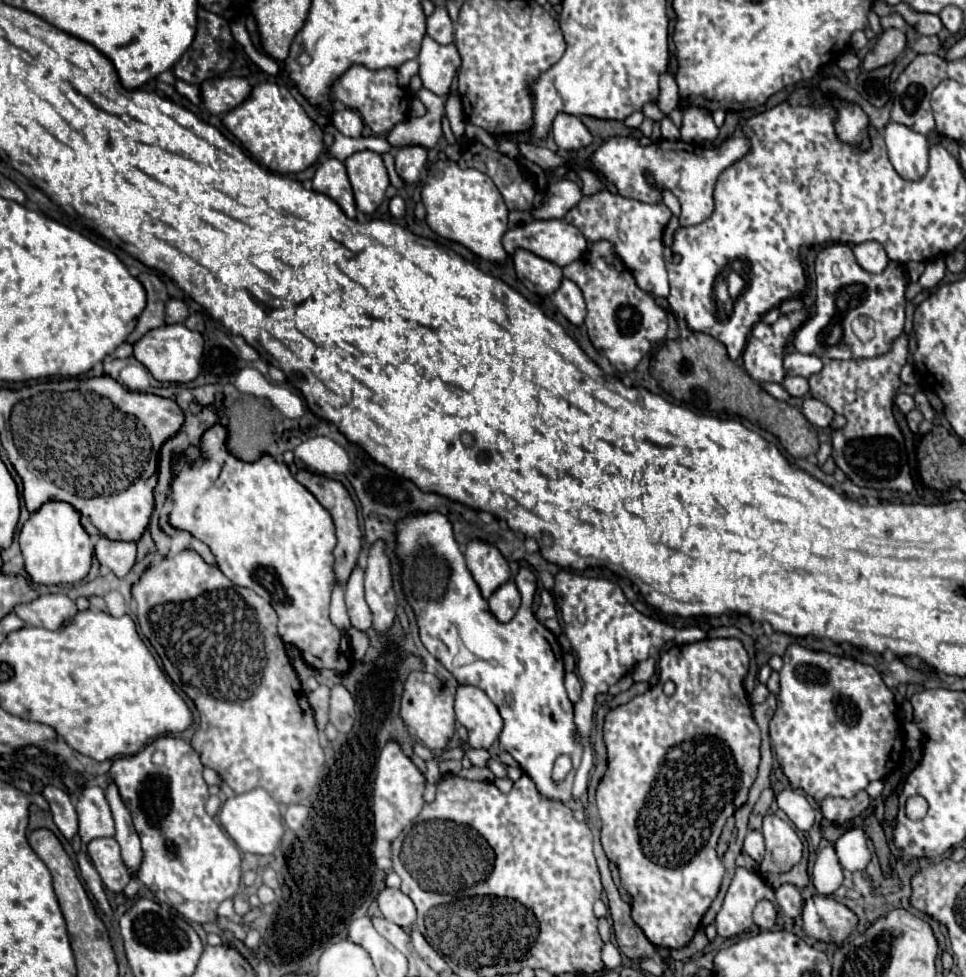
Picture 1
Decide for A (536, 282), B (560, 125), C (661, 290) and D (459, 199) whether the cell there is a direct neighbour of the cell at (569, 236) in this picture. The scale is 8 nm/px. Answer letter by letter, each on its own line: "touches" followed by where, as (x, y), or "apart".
A: touches (537, 256)
B: apart
C: touches (577, 228)
D: touches (503, 245)

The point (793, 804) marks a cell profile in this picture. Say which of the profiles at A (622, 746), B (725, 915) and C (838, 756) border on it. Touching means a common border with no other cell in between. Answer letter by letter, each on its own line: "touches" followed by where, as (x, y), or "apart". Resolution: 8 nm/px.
A: apart
B: apart
C: touches (804, 793)

